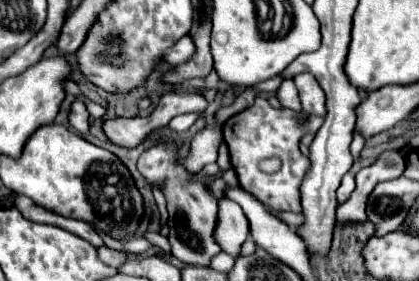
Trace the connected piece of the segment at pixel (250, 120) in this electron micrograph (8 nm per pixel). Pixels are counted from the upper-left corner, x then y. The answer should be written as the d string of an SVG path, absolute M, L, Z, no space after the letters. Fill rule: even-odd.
M257 97L255 103L229 117L223 125L223 139L231 153L231 165L239 175L239 183L255 195L261 203L279 209L279 211L297 211L297 187L305 175L305 167L309 167L309 159L299 151L299 141L309 133L317 132L324 122L324 117L305 115L303 111L293 109L275 109L267 103L267 99ZM277 157L281 167L277 173L263 173L259 163L263 159Z

